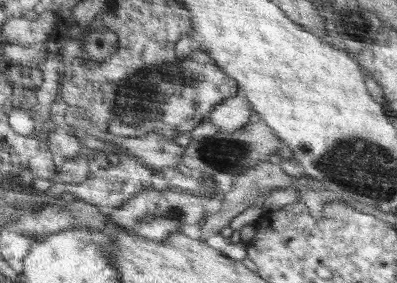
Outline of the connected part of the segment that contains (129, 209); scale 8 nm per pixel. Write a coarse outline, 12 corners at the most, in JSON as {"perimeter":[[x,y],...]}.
{"perimeter":[[211,175],[197,188],[139,191],[108,209],[111,222],[165,242],[205,222],[204,200],[220,197]]}

